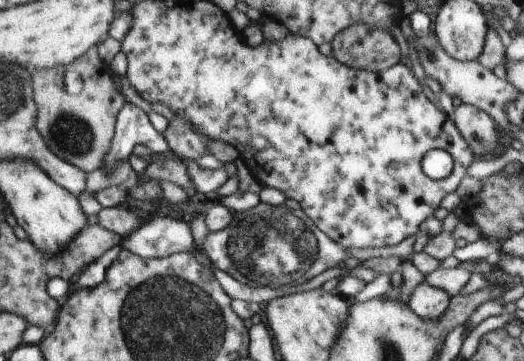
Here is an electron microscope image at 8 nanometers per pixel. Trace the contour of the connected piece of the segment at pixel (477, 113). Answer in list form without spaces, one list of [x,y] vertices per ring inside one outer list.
[[[461,103],[452,110],[452,117],[475,158],[481,159],[481,156],[495,152],[497,128],[489,115],[476,106]]]

